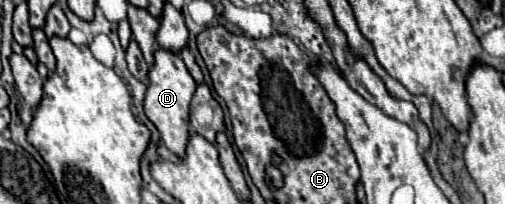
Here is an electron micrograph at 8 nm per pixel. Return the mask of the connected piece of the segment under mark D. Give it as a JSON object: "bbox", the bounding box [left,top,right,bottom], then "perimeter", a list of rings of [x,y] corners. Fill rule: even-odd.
{"bbox":[144,48,196,156],"perimeter":[[[158,48],[154,52],[154,64],[148,70],[148,88],[144,98],[144,112],[148,120],[158,128],[162,142],[178,156],[184,156],[186,140],[190,134],[190,120],[188,120],[188,106],[196,90],[196,82],[186,70],[180,54],[174,54],[170,50]]]}

